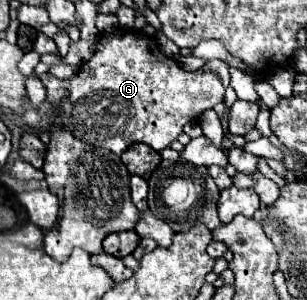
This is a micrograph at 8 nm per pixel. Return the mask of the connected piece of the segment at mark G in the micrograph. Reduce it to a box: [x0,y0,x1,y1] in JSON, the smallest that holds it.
[19,29,225,155]

